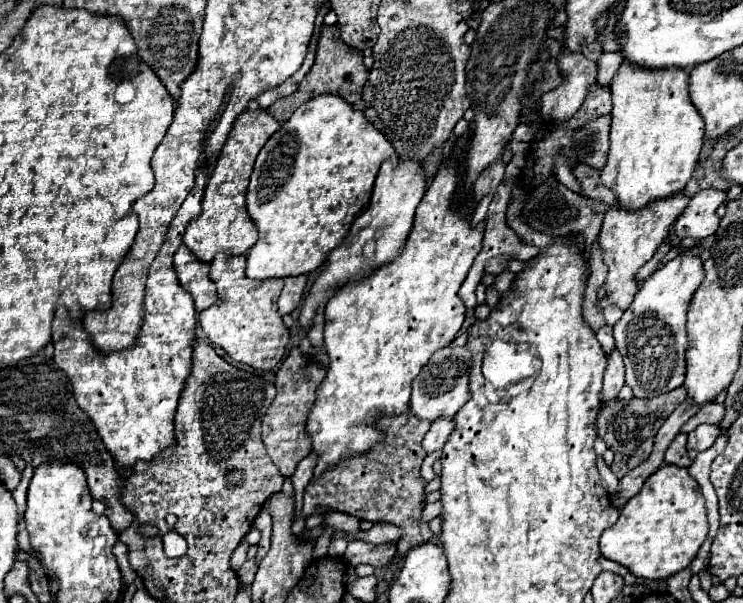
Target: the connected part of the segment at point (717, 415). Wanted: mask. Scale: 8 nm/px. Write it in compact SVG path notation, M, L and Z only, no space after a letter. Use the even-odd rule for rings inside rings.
M710 402L708 406L702 406L702 408L698 410L698 414L692 416L692 418L684 424L680 432L688 434L703 423L718 426L718 424L722 422L722 418L724 418L724 410L726 410L726 408L724 408L724 404Z

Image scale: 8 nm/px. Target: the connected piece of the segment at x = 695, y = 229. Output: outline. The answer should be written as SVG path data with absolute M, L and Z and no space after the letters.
M702 190L694 198L690 198L688 206L672 224L672 234L676 238L706 238L716 232L720 218L716 216L716 208L726 200L724 190Z

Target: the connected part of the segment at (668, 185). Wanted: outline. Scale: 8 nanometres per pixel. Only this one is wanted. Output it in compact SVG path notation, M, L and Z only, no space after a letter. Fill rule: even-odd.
M620 66L610 84L610 92L614 108L608 160L600 170L604 186L616 194L616 202L628 212L642 210L654 200L664 200L684 192L698 166L698 154L704 142L704 120L696 116L688 98L688 70L656 70L656 74L644 74L644 70Z

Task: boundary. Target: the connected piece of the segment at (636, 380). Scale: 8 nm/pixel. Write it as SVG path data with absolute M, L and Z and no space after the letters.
M702 240L686 248L644 280L630 308L624 310L622 318L614 324L616 348L624 356L626 384L638 398L666 394L684 382L684 352L688 348L686 310L694 292L704 282L704 266L700 260L704 248L700 242Z

